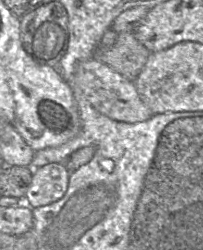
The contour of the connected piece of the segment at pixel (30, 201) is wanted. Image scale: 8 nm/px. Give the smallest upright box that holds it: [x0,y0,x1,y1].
[23,163,71,208]

